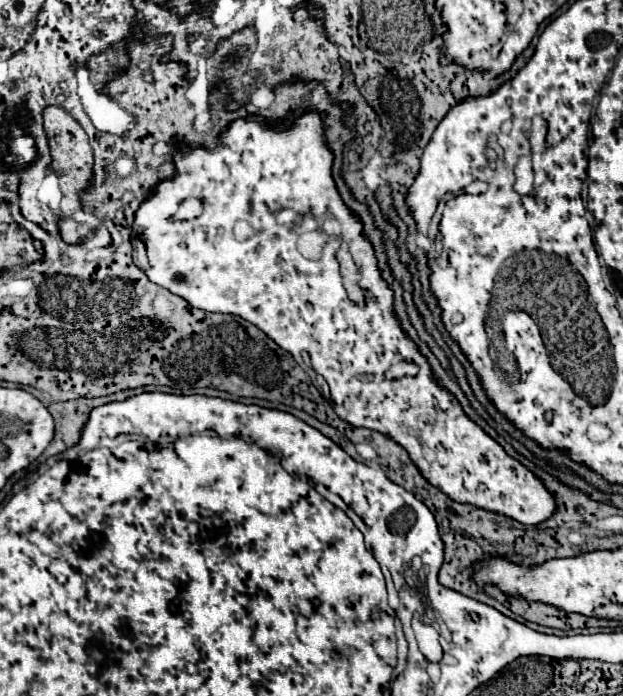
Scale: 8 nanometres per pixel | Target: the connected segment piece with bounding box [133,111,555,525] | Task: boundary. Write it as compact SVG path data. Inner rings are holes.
M305 113L295 117L291 127L279 123L273 129L263 121L263 117L251 115L247 119L235 121L221 139L223 145L215 145L213 149L189 149L179 145L173 157L177 177L161 181L157 191L147 201L143 201L135 213L135 265L145 271L155 285L161 285L167 291L183 297L189 305L203 311L239 315L245 321L257 325L267 337L271 337L293 357L297 357L301 351L307 351L311 357L309 361L313 375L321 375L329 383L335 413L353 427L379 431L399 443L409 453L421 475L449 499L511 517L523 525L537 525L549 519L555 511L553 495L529 469L509 457L497 441L493 441L479 425L475 425L463 413L459 401L451 393L441 389L431 379L429 363L417 351L417 345L401 331L393 313L393 293L379 277L373 247L363 237L361 223L343 205L335 189L331 177L333 153L327 149L319 113ZM193 197L201 199L201 213L197 217L181 215L179 211L183 201ZM305 231L329 231L319 259L305 259L297 251L297 239ZM341 241L345 241L349 251L363 261L363 277L367 277L367 281L361 281L361 289L369 295L365 307L351 303L343 287L343 277L335 257ZM399 361L417 365L417 375L389 381L385 371Z

